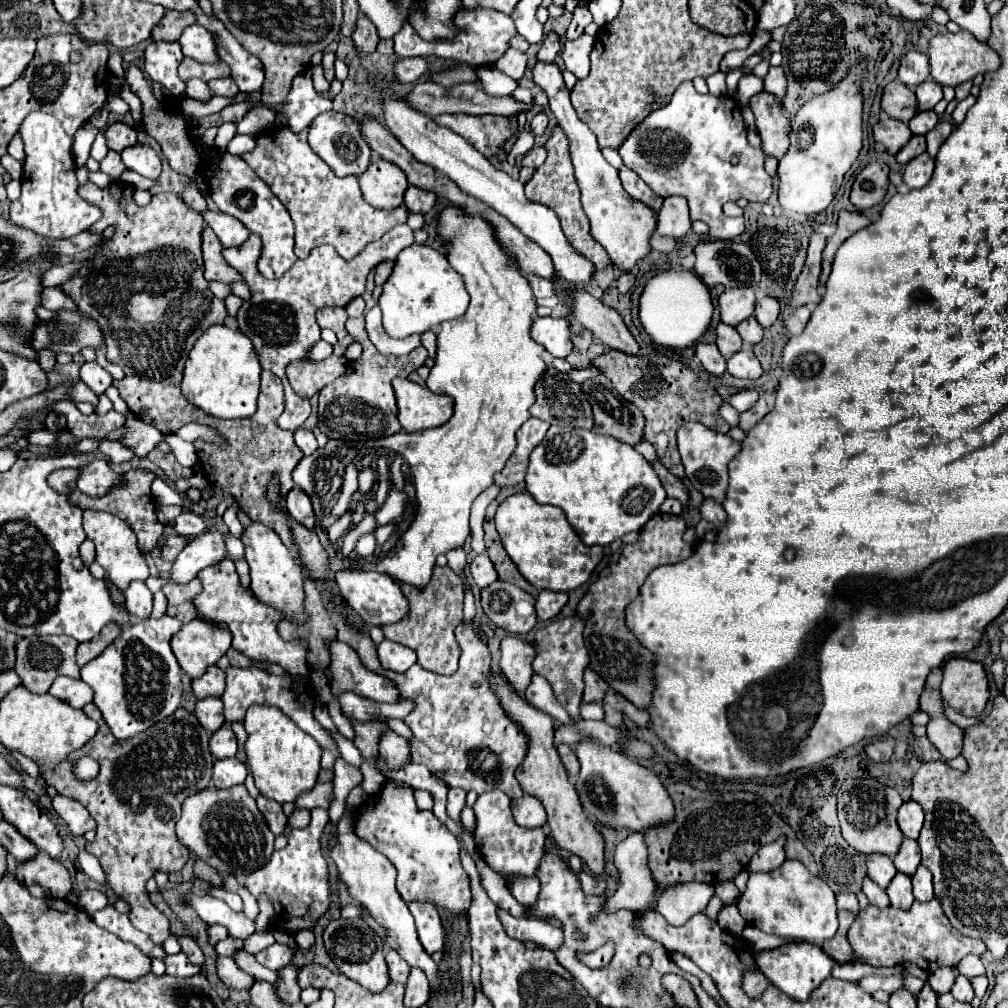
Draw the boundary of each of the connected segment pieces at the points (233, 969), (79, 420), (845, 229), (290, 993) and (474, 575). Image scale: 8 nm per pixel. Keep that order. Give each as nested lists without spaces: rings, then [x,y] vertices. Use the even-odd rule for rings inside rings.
[[[217,957],[217,973],[229,989],[245,989],[255,983],[255,979],[241,971],[231,957]]]
[[[62,401],[53,405],[52,410],[67,417],[69,431],[77,437],[105,437],[109,431],[115,431],[125,425],[125,415],[109,411],[107,415],[83,415],[73,403]]]
[[[841,211],[839,213],[839,221],[837,221],[837,231],[833,237],[827,239],[827,245],[823,249],[823,273],[821,273],[821,281],[825,281],[831,273],[831,263],[833,263],[833,255],[839,249],[839,245],[849,239],[851,235],[855,235],[855,231],[861,231],[869,225],[871,221],[861,221],[861,213],[859,211]]]
[[[289,965],[285,969],[279,971],[281,979],[279,983],[275,985],[277,991],[279,991],[279,997],[287,1003],[297,1003],[299,1001],[299,993],[301,993],[301,987],[297,985],[297,967]]]
[[[481,553],[477,555],[471,565],[469,565],[469,573],[471,573],[471,579],[477,587],[485,589],[487,585],[491,585],[493,581],[497,581],[497,571],[491,563],[491,559],[487,557],[487,553]]]

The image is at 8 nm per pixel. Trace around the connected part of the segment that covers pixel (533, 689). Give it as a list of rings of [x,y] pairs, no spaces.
[[[533,675],[533,681],[531,681],[531,685],[527,687],[527,691],[525,691],[525,699],[527,699],[533,707],[537,707],[537,709],[549,713],[549,715],[551,715],[553,719],[557,719],[559,723],[563,723],[563,725],[573,725],[573,719],[571,719],[571,717],[567,715],[567,711],[557,703],[557,699],[555,699],[555,695],[553,695],[551,685],[547,683],[547,679],[543,679],[543,677],[539,677],[539,675]]]

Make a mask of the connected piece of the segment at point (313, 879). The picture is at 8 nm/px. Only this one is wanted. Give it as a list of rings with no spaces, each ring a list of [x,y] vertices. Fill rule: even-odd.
[[[325,809],[311,811],[311,823],[305,829],[293,829],[285,849],[275,851],[271,861],[259,871],[247,875],[245,887],[253,897],[267,895],[275,905],[275,925],[291,935],[303,929],[315,929],[321,915],[327,913],[331,903],[329,867],[321,851],[321,837],[329,815]]]

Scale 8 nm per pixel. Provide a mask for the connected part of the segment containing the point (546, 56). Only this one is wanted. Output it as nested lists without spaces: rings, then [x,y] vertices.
[[[549,33],[549,35],[545,37],[545,41],[543,41],[539,53],[537,53],[537,59],[539,59],[539,61],[547,61],[547,63],[553,63],[559,51],[561,51],[559,37],[557,37],[555,33]]]

